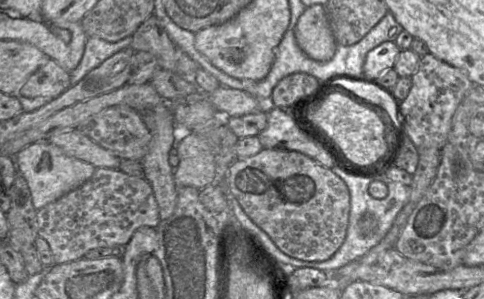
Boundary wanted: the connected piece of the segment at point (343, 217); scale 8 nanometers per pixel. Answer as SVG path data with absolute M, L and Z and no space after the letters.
M263 148L254 156L236 158L228 167L225 193L239 202L282 252L295 259L326 261L346 238L350 214L347 185L332 169L303 153Z

